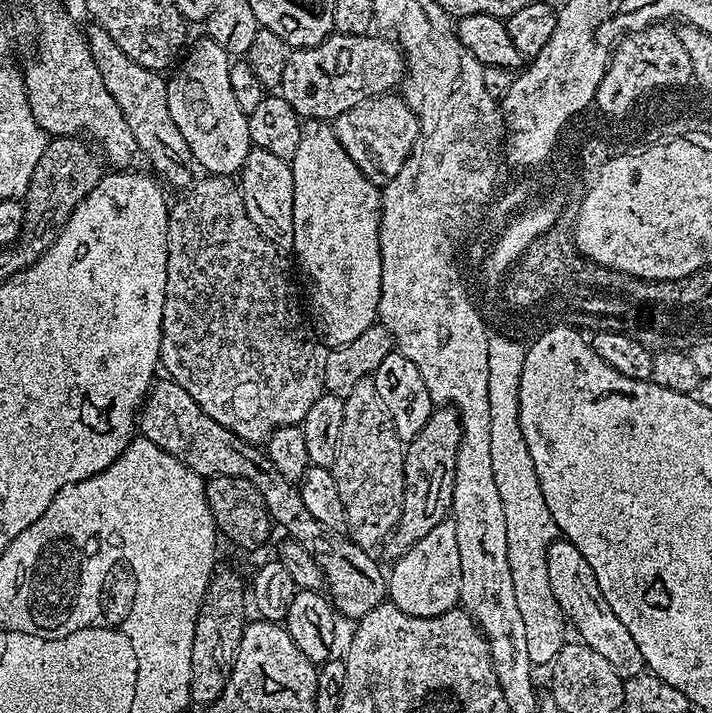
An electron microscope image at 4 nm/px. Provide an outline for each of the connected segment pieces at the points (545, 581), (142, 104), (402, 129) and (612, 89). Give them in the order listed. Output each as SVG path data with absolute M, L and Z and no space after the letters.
M499 334L489 335L488 361L490 362L490 378L488 379L490 466L494 466L494 482L498 482L498 494L502 494L502 502L506 510L506 546L510 558L510 578L514 578L514 598L518 601L519 612L522 613L522 623L526 625L526 651L530 654L530 662L534 666L540 666L540 664L548 666L566 642L566 636L564 636L566 621L563 610L556 604L554 594L550 590L550 574L546 566L546 554L552 543L558 539L558 529L554 522L554 514L550 514L550 506L546 506L546 498L542 498L542 486L538 482L538 474L534 470L530 450L526 450L526 442L522 438L520 429L518 390L522 378L522 366L526 362L525 345L510 337Z
M95 26L89 28L86 35L94 66L98 66L98 74L102 74L106 90L110 90L114 102L118 102L118 110L122 110L126 126L130 126L134 142L138 142L143 159L148 159L165 181L168 179L174 187L180 188L176 190L187 189L193 183L194 175L192 176L191 170L184 164L191 165L193 158L190 146L186 146L186 138L182 138L182 130L178 130L174 118L170 118L170 106L166 102L167 79L159 71L147 69L130 58L110 38L110 34L106 34L106 30Z
M400 94L371 96L369 100L358 102L358 106L336 117L334 127L338 142L342 142L342 150L354 158L358 170L362 170L362 174L377 186L388 184L394 174L402 170L420 137L420 120Z
M654 22L649 28L643 28L640 32L633 32L623 37L620 43L616 45L611 53L606 74L596 91L594 104L600 112L605 109L608 109L609 114L621 112L621 109L628 108L629 103L633 97L637 96L637 93L649 88L649 86L652 86L655 90L676 90L679 84L684 84L687 80L693 79L690 54L686 54L686 49L682 46L679 31L675 27L673 29L667 28L668 26L664 22Z

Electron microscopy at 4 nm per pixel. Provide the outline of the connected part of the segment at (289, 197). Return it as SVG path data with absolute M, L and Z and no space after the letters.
M253 147L238 173L238 183L250 222L254 222L254 226L258 226L264 237L277 248L291 249L294 242L294 174L291 163L270 154L270 150Z

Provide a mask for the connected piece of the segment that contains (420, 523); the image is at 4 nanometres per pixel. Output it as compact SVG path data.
M437 407L430 414L426 426L413 440L407 441L404 453L404 493L402 494L402 514L396 528L384 539L382 552L394 562L403 552L410 550L418 538L426 538L438 522L449 515L454 494L454 470L456 454L460 445L460 417L454 408Z

